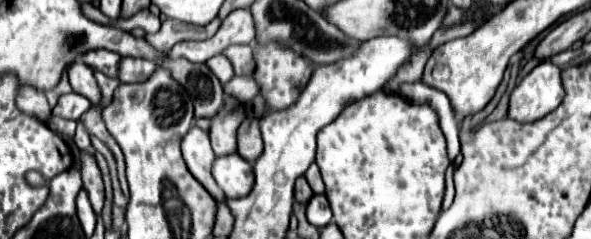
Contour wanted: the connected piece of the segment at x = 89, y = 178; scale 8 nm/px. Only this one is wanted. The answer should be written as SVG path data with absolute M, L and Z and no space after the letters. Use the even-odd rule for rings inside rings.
M78 153L78 159L82 161L84 189L88 191L88 197L90 197L94 213L100 215L102 205L104 205L104 183L102 183L102 177L100 177L100 169L98 169L98 165L96 165L96 161L94 161L92 155Z

